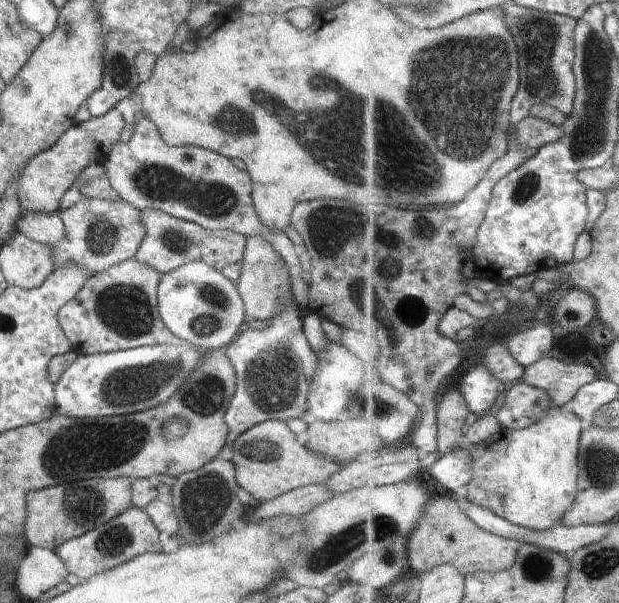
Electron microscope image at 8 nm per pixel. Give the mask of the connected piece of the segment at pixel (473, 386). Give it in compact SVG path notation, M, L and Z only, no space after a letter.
M481 363L466 374L461 390L472 412L483 416L495 407L502 386L502 380L485 363Z

